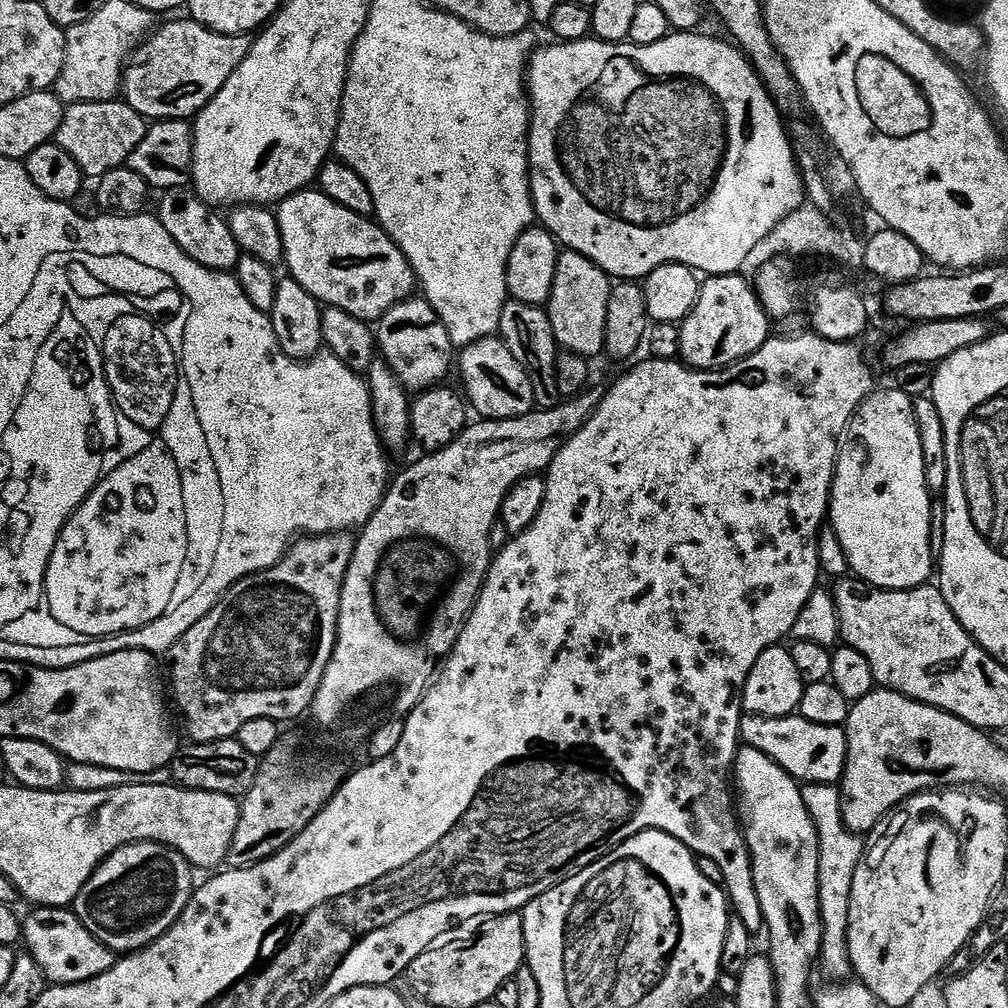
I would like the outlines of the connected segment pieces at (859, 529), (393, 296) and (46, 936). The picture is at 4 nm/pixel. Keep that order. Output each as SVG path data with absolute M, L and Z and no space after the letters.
M889 386L885 392L873 391L856 409L852 423L846 429L840 454L836 457L832 496L828 499L828 520L838 542L842 542L851 575L861 581L864 579L868 583L865 585L885 592L925 587L931 581L928 579L934 576L932 503L934 497L926 482L922 438L918 434L913 397L895 386Z
M305 190L287 196L278 205L278 219L282 230L284 264L292 271L289 272L291 279L299 282L321 305L346 310L346 314L354 314L354 318L359 320L376 322L395 304L409 299L417 291L416 275L410 262L379 223L367 216L354 214L354 210L346 210L346 206L338 206L338 202L330 199L325 192Z
M41 908L31 909L32 913L22 920L22 940L28 948L27 953L32 955L44 971L45 981L53 985L81 984L95 976L106 974L116 965L118 956L112 952L82 922L76 917L75 911L68 908Z

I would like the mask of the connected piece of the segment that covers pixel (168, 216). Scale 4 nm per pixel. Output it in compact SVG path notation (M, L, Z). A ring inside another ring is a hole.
M168 190L163 193L160 200L160 212L158 218L174 238L174 242L194 262L198 262L211 272L231 273L242 255L238 242L230 230L227 219L219 211L213 210L205 204L195 191L192 190Z

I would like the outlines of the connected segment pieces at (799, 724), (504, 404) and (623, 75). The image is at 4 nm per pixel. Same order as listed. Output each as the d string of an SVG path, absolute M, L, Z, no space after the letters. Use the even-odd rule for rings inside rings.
M799 714L766 718L741 715L740 739L747 747L762 750L766 758L778 762L798 782L839 785L848 761L848 734L843 727L818 726Z
M488 336L473 344L463 345L458 356L458 372L464 382L464 394L471 409L481 419L505 420L510 417L520 417L535 411L536 400L532 382L528 378L518 358L510 354L503 339Z
M696 30L691 32L673 31L666 38L654 42L650 46L642 46L641 44L633 44L631 42L611 44L605 40L595 38L570 42L569 44L556 42L553 43L553 48L548 48L545 52L543 52L543 50L533 52L532 59L528 62L528 70L526 73L526 91L530 97L528 178L532 182L532 207L535 215L538 217L539 223L547 228L565 249L590 258L601 270L608 273L609 277L615 278L620 282L643 281L644 277L650 275L655 268L663 264L685 264L687 268L695 268L697 273L703 274L705 277L730 276L739 273L746 254L750 253L750 250L752 250L754 246L757 246L758 242L762 241L762 238L766 238L787 215L798 210L798 208L806 202L803 178L800 175L800 168L796 163L794 144L790 139L789 129L786 126L784 129L784 120L780 117L781 109L778 107L775 99L767 92L766 86L763 85L759 74L752 67L751 61L748 60L748 57L744 55L735 43L729 42L727 39L724 39L725 41L715 40L712 36L699 36L700 34L701 33Z

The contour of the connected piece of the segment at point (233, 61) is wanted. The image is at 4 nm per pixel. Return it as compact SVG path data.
M191 18L176 20L173 24L160 24L131 54L130 63L123 71L123 99L149 122L195 117L216 97L218 90L226 86L230 74L234 74L246 54L250 54L252 41L253 37L248 34L227 36L221 32L211 32Z

